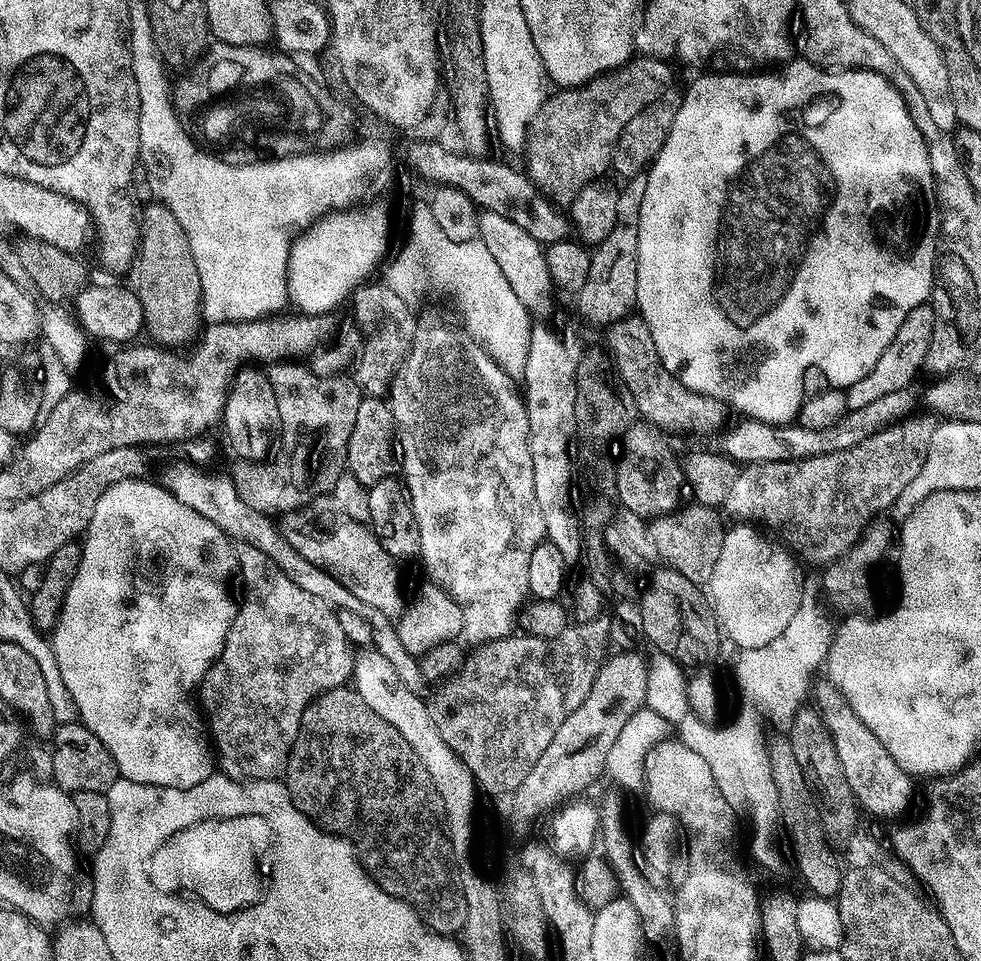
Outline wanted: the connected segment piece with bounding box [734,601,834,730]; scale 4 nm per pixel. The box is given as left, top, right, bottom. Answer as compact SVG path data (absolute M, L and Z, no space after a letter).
M798 602L798 610L794 610L794 618L790 618L790 626L774 638L774 642L766 642L766 646L745 648L735 657L734 664L740 667L740 678L734 682L738 692L748 692L760 708L769 725L776 728L791 729L796 715L805 707L810 696L810 687L814 678L811 676L816 667L823 665L828 659L828 651L834 637L834 620L830 618L827 607L820 612L808 612L806 602Z

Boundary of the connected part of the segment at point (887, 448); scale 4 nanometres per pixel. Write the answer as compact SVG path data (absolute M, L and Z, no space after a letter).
M905 415L878 434L870 434L866 442L850 446L850 450L818 454L805 460L762 462L741 467L734 486L730 486L730 494L723 507L730 515L740 516L736 518L741 521L755 522L769 533L780 532L779 539L803 563L805 560L808 564L828 566L855 547L857 541L869 531L868 523L879 512L886 511L892 503L895 505L900 495L918 478L930 450L930 438L934 438L938 423L935 415L928 415L930 416Z

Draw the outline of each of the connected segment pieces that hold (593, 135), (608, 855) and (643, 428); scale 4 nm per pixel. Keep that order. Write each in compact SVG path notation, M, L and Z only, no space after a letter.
M632 62L614 72L596 76L590 83L549 95L528 133L528 179L553 204L571 205L582 186L601 179L609 171L616 139L634 114L660 97L657 93L660 79L651 67Z
M604 812L602 821L599 823L599 839L604 839L604 849L602 855L607 860L616 881L619 884L619 891L623 899L634 906L640 915L640 925L644 931L644 939L649 945L656 944L659 940L664 940L673 935L674 932L674 904L671 899L662 891L650 886L646 878L643 877L643 870L638 863L637 849L634 847L634 840L628 837L628 832L624 829L624 820L616 812Z
M637 422L624 432L624 453L614 475L614 496L620 499L619 507L633 511L647 522L671 516L681 507L680 495L685 495L686 481L681 461L676 460L668 440L657 425Z

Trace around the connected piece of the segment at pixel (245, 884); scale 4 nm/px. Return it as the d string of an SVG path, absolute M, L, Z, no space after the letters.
M235 816L221 820L200 820L194 826L174 834L162 846L158 846L156 855L148 869L150 878L158 890L175 896L183 894L193 900L200 900L215 912L242 912L252 907L262 898L260 888L260 855L271 849L274 844L274 833L270 822L261 816Z

